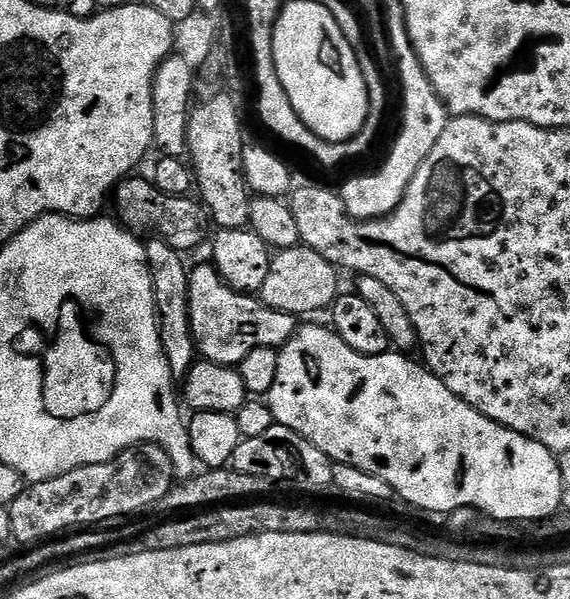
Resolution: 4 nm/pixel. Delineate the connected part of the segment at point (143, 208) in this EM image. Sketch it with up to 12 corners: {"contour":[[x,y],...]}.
{"contour":[[149,177],[118,183],[112,206],[131,232],[151,230],[189,252],[208,215],[193,197],[168,196]]}

